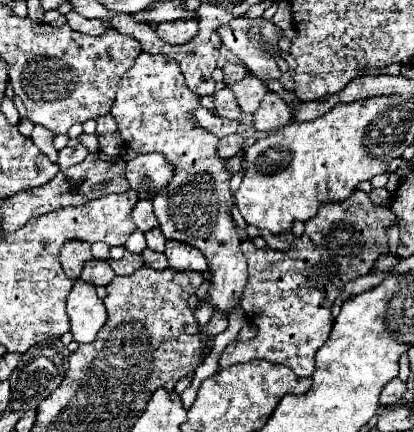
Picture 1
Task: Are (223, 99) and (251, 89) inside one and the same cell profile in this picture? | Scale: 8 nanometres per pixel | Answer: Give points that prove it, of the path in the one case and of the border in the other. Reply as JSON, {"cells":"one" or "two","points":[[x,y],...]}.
{"cells":"two","points":[[229,87],[229,89],[234,93],[236,100],[238,101],[238,106],[240,106],[240,110],[242,110],[242,112],[245,115]]}

